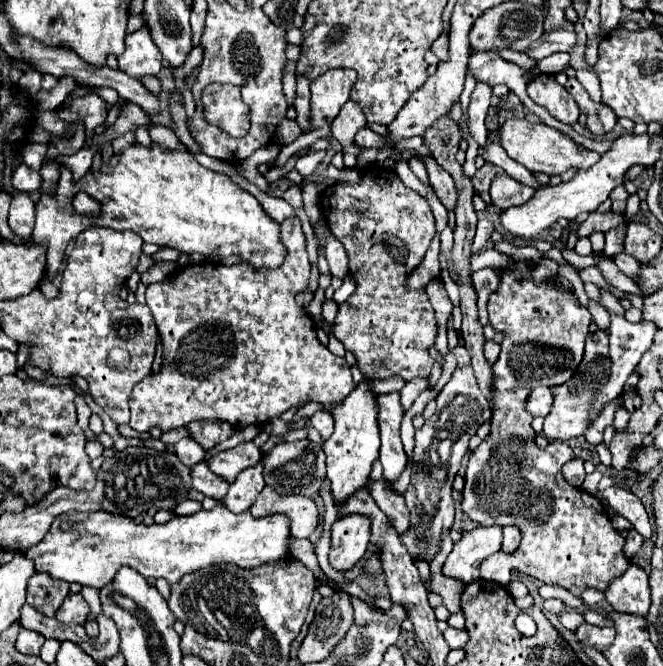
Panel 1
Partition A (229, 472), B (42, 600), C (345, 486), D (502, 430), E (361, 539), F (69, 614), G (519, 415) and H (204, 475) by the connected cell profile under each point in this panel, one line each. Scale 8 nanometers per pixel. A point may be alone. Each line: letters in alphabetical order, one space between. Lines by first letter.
A
B
C
D G
E
F
H

